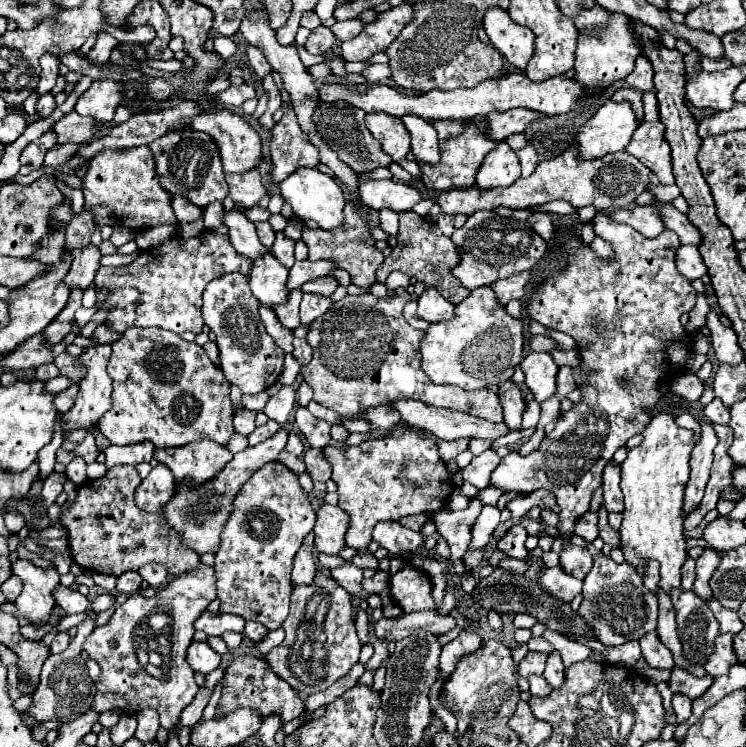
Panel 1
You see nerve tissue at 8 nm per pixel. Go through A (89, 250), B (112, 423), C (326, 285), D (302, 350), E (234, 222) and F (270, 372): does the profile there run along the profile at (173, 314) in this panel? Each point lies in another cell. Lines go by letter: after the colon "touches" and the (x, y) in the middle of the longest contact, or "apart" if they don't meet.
A: touches (95, 274)
B: touches (151, 326)
C: apart
D: apart
E: touches (236, 250)
F: touches (206, 287)

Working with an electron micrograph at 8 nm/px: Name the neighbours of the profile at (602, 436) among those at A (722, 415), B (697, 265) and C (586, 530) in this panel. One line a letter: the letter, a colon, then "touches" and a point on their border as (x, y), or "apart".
A: apart
B: touches (677, 268)
C: touches (577, 520)

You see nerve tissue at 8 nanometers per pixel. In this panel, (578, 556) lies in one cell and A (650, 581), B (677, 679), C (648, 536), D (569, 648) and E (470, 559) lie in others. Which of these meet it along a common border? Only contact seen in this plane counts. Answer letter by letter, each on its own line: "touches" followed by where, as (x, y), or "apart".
A: apart
B: apart
C: apart
D: apart
E: apart

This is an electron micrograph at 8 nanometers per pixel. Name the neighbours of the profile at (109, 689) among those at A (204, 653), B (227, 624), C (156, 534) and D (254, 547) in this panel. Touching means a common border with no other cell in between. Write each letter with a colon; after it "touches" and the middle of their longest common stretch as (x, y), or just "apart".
A: touches (186, 659)
B: touches (197, 618)
C: touches (185, 572)
D: touches (215, 581)

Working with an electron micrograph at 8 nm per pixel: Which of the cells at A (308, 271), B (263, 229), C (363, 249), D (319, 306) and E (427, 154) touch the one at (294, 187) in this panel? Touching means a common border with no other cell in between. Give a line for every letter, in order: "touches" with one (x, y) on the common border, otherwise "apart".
A: apart
B: apart
C: touches (337, 226)
D: apart
E: apart

